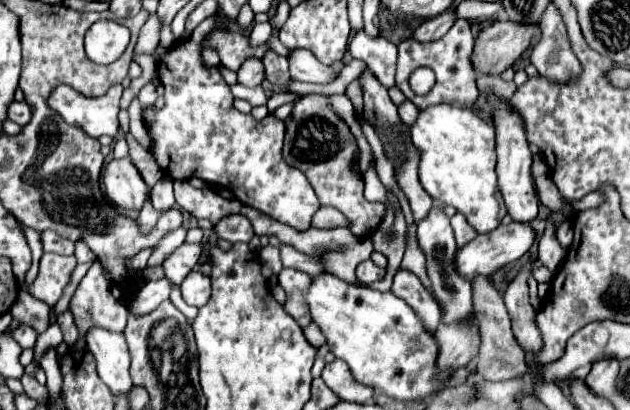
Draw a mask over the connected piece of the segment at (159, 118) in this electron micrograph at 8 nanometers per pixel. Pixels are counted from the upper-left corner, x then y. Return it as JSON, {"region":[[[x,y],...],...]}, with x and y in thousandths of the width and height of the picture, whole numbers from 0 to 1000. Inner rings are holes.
{"region":[[[343,39],[327,44],[298,98],[279,107],[254,141],[251,185],[260,210],[263,254],[254,268],[241,259],[229,268],[229,307],[241,346],[238,376],[273,439],[317,434],[365,468],[378,463],[375,488],[473,566],[486,566],[508,493],[486,429],[448,385],[451,298],[435,283],[403,293],[397,278],[375,273],[365,210],[343,166],[321,156],[317,102],[340,63]]]}

